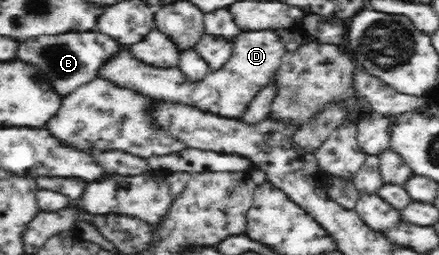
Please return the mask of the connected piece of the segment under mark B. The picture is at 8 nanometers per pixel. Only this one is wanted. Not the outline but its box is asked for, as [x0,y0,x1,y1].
[17,29,122,95]

